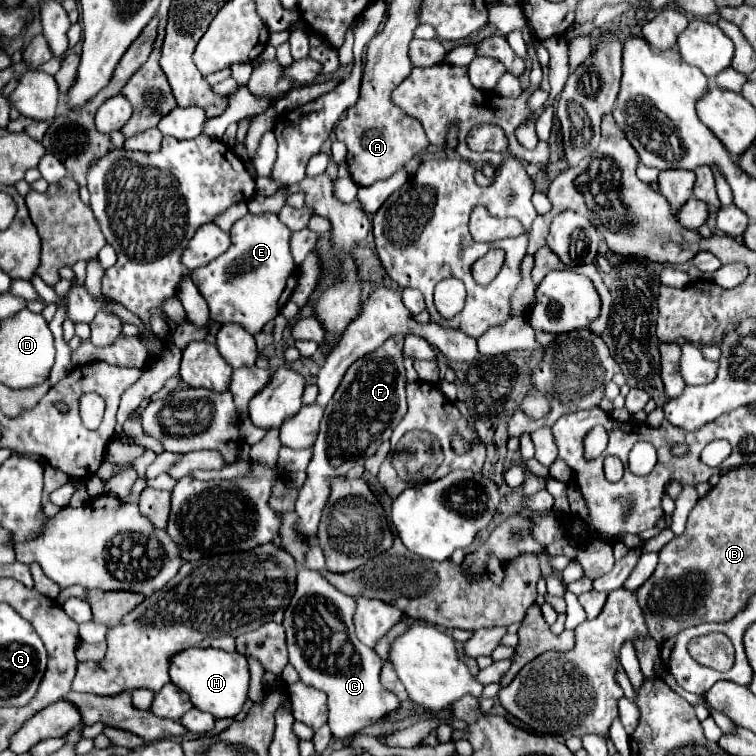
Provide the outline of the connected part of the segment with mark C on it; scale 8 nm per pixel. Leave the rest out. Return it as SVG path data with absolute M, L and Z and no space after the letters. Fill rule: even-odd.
M301 568L295 594L283 618L289 664L299 672L303 684L327 694L329 728L341 740L399 708L395 694L387 692L379 682L383 660L355 636L353 610L355 600L351 596L339 592L321 572Z

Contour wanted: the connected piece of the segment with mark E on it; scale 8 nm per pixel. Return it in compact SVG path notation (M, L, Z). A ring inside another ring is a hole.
M245 214L231 228L231 246L211 264L191 272L191 280L207 300L211 320L219 324L239 322L249 334L257 334L273 320L297 288L299 270L291 260L289 228L277 214Z

